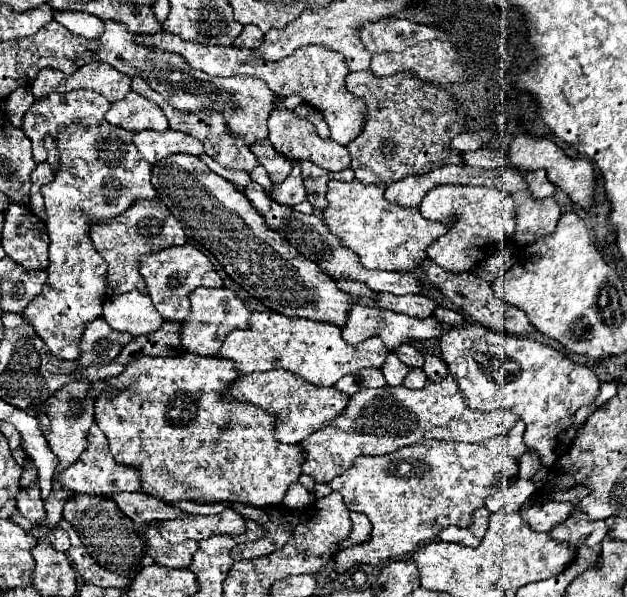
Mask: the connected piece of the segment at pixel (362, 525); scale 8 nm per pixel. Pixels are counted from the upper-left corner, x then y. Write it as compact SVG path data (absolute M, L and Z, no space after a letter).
M356 511L350 513L350 519L352 519L350 535L348 535L348 539L344 539L344 541L338 545L338 551L348 549L348 547L352 547L352 545L366 543L366 541L370 539L370 533L372 533L372 523L370 523L370 519L368 519L364 513L356 513Z

